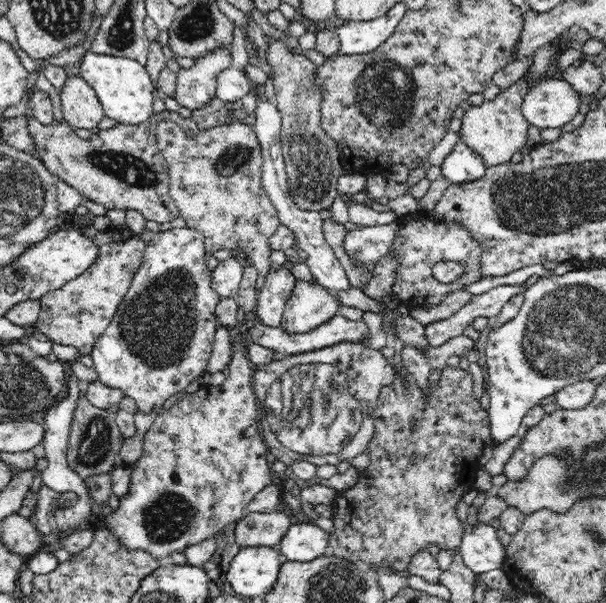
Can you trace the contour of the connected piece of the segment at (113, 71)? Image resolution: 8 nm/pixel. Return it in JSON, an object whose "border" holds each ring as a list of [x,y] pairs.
{"border":[[[88,51],[80,64],[79,75],[97,93],[106,117],[118,124],[138,126],[154,114],[155,85],[146,67],[139,62]]]}

